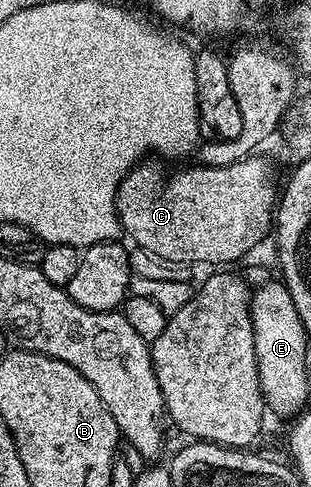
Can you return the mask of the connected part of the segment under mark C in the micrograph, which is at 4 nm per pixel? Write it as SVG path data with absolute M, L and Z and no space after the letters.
M252 155L250 157L245 158L244 161L238 161L237 163L233 163L229 167L217 167L216 169L210 169L209 167L205 167L204 165L200 165L198 163L192 164L192 169L170 169L168 162L163 159L144 159L139 162L138 165L133 166L131 170L128 171L128 173L125 175L125 179L121 182L119 185L119 194L115 197L115 206L117 207L117 211L119 212L119 224L121 226L122 232L124 234L127 233L129 236L132 237L134 244L138 246L138 248L147 250L154 256L159 256L163 260L173 260L173 261L185 261L190 263L198 263L197 261L239 261L242 259L243 256L246 255L247 252L250 251L250 249L255 249L259 245L259 240L262 239L263 236L266 235L267 232L272 232L273 229L273 214L276 212L277 209L277 185L275 189L275 169L273 166L270 165L269 162L266 161L265 158L259 157L260 155Z

